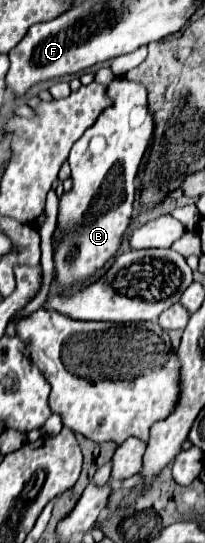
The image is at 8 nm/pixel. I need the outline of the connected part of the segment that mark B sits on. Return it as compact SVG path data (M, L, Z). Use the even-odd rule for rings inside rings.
M113 78L109 84L109 94L115 98L115 106L107 108L99 122L83 134L75 142L69 154L69 164L71 164L71 178L73 178L73 190L63 194L59 198L59 226L63 228L63 238L55 246L55 272L57 272L57 282L63 286L71 286L75 282L85 280L103 264L117 254L121 240L129 228L129 220L133 214L133 194L135 194L135 174L141 162L143 152L147 150L151 138L153 138L153 114L147 108L147 88L141 82L133 82L127 78Z

